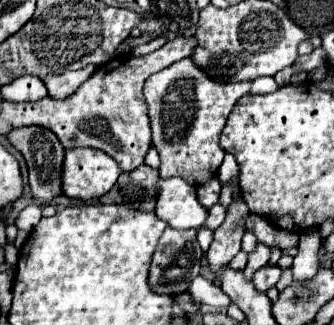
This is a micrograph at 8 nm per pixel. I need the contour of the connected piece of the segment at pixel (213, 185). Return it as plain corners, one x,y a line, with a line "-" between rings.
212,177
208,183
204,183
204,185
200,185
198,187
198,201
206,207
206,209
210,209
212,205
216,205
218,203
218,197
220,197
220,181
216,179
216,177

